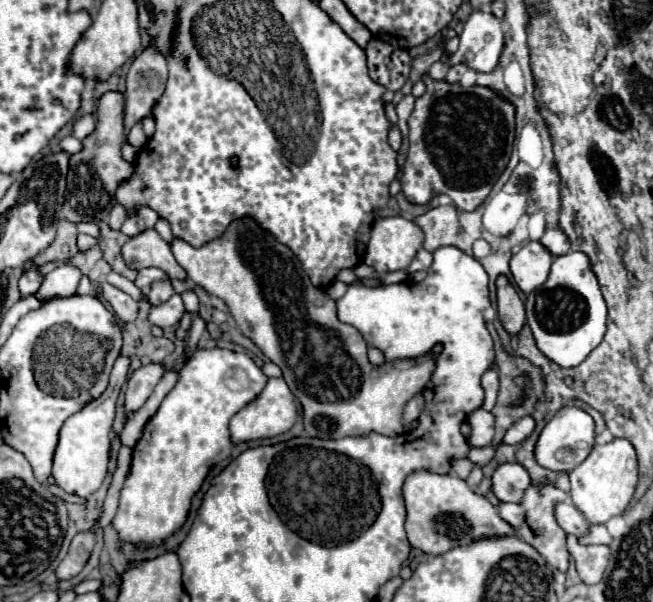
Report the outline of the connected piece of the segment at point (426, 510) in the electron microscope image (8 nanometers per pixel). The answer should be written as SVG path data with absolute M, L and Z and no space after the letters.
M414 471L408 475L402 487L406 505L406 535L412 547L428 553L440 555L452 547L466 545L478 537L510 535L512 527L500 519L496 507L484 497L474 493L460 477L430 477L430 471Z

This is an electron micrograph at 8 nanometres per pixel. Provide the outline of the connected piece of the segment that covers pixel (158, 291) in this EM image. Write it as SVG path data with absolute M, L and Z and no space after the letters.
M156 283L156 287L152 287L150 289L152 291L152 295L148 295L148 301L150 301L150 305L160 305L160 303L164 303L164 301L168 301L176 291L172 291L172 285L168 287L168 283Z

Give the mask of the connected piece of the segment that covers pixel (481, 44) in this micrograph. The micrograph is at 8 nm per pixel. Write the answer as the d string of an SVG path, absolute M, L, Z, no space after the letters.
M472 11L472 15L468 17L468 21L464 23L464 31L460 35L460 47L456 49L456 53L448 55L446 61L436 61L432 67L430 67L430 77L432 79L444 79L448 69L452 65L458 65L458 63L464 63L468 65L470 69L478 71L478 73L490 73L496 69L498 65L498 59L500 59L500 53L504 49L504 35L500 31L500 21L490 13L490 11Z

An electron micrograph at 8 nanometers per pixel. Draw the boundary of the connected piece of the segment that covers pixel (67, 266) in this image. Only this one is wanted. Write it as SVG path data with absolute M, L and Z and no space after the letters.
M60 263L54 271L50 271L38 289L36 297L38 299L48 299L48 297L70 297L76 293L78 283L82 279L82 271L72 265L72 263Z

